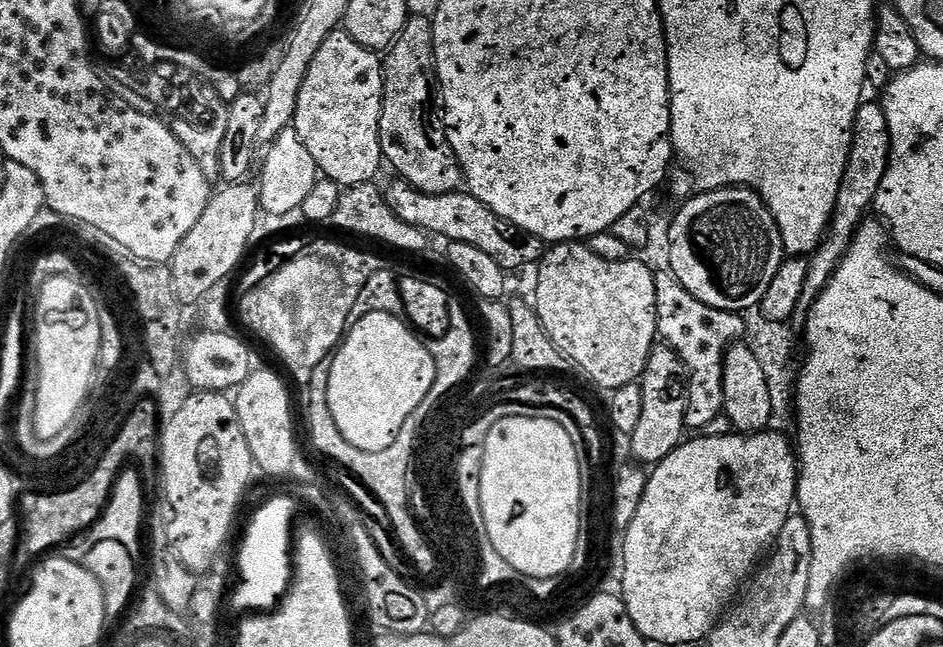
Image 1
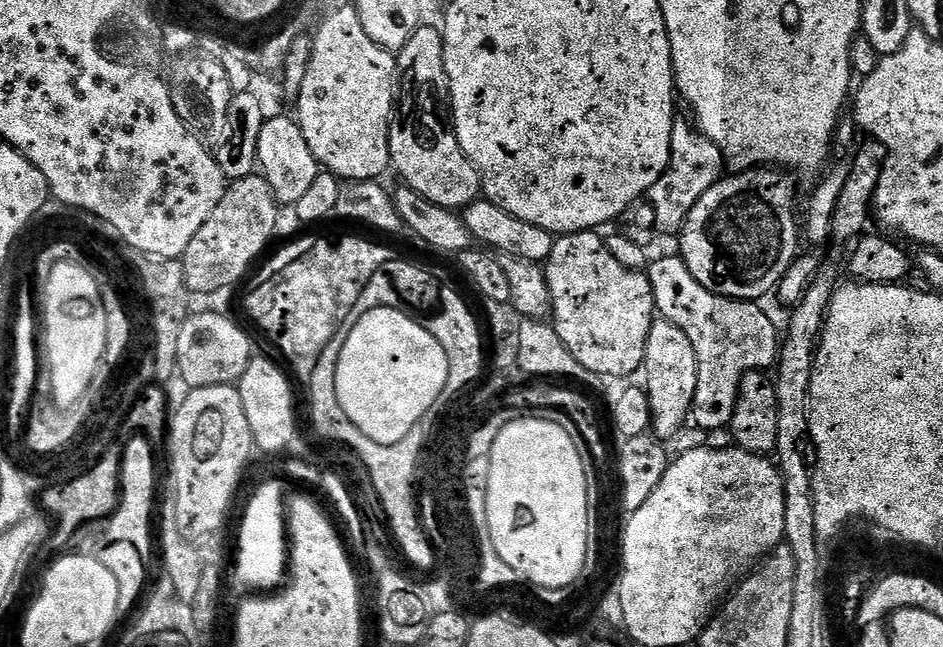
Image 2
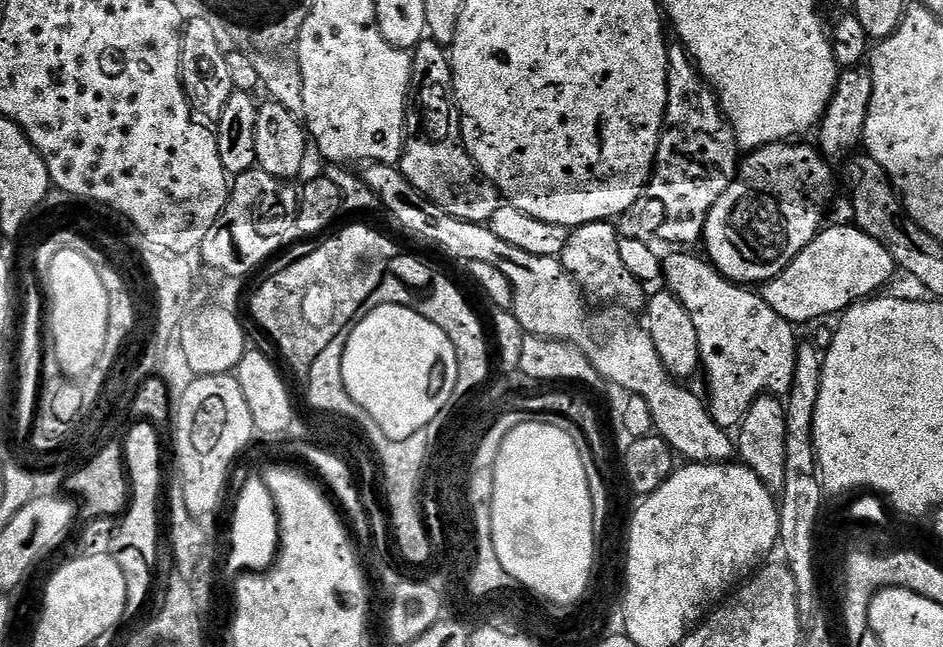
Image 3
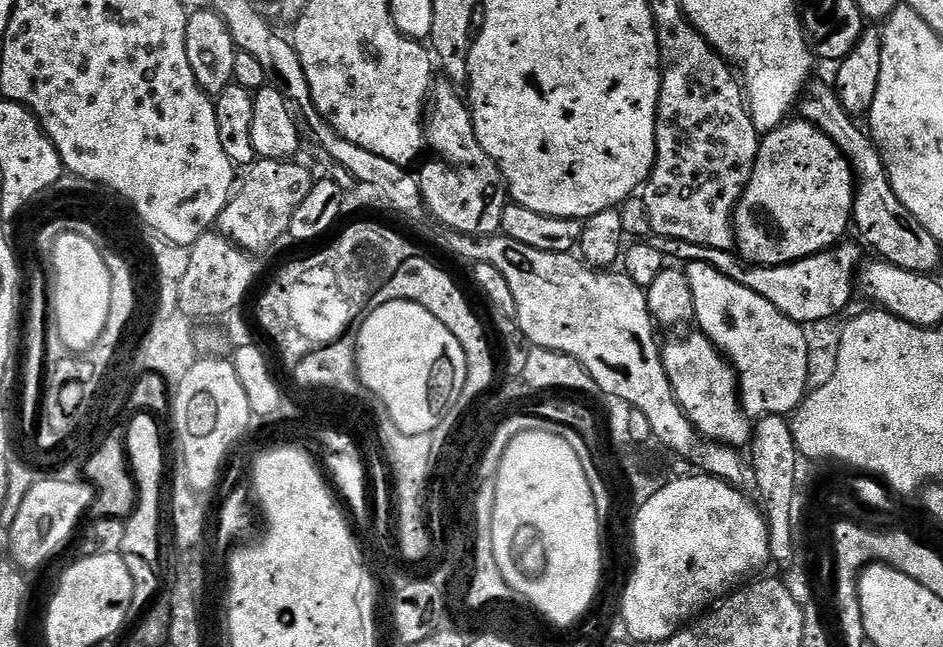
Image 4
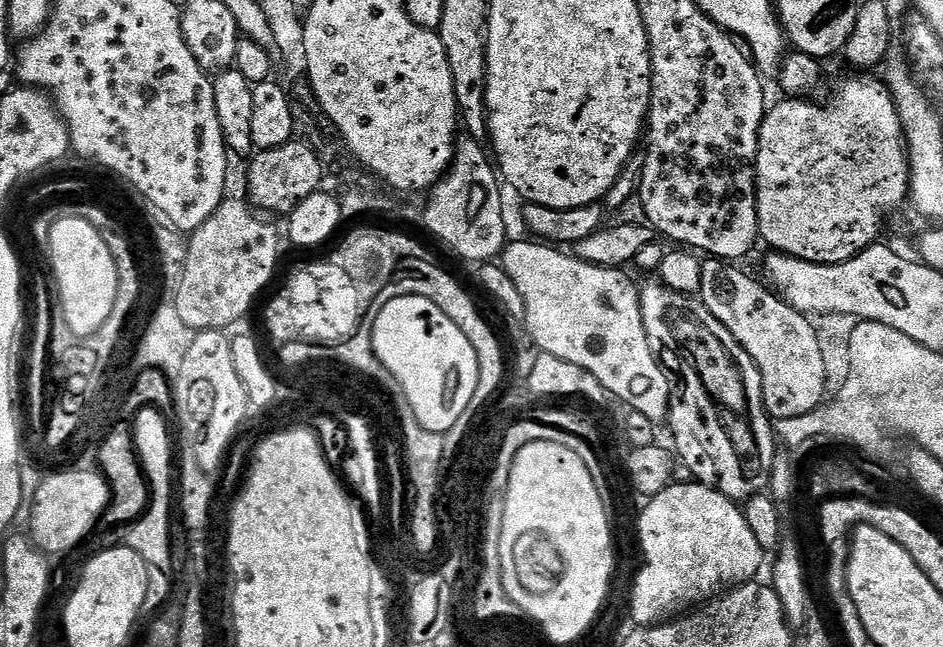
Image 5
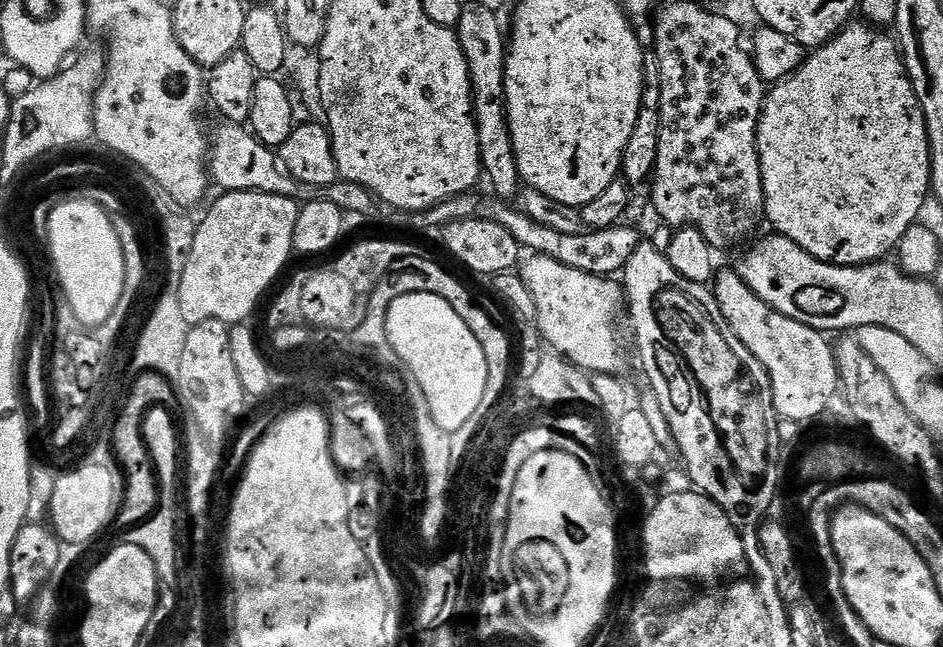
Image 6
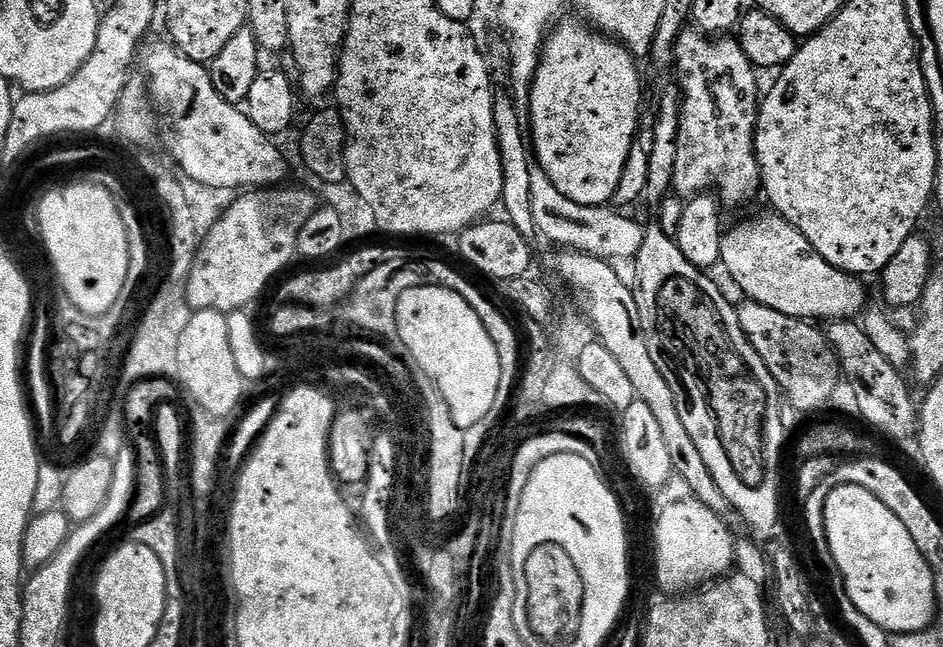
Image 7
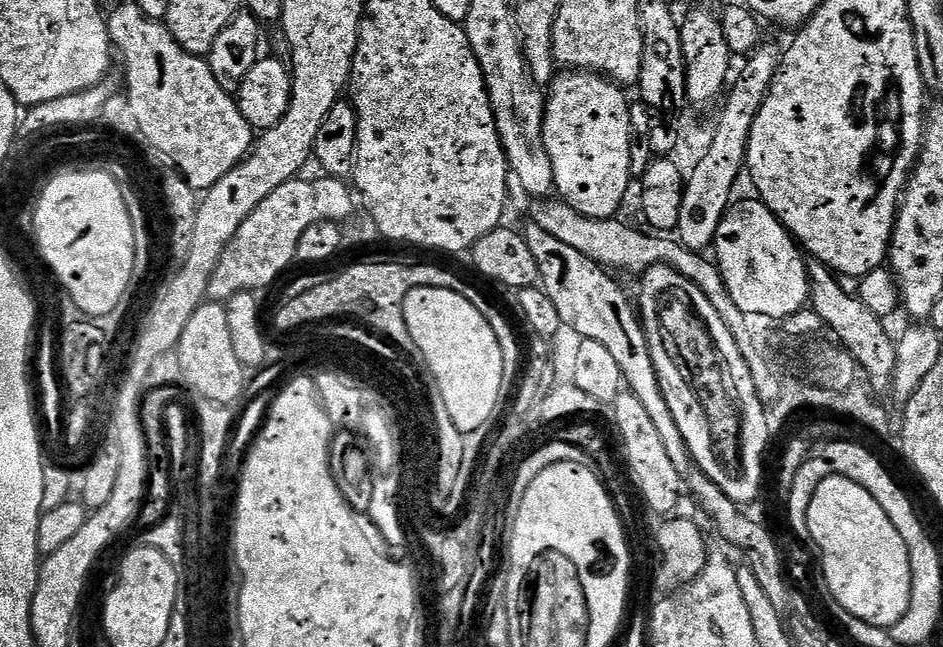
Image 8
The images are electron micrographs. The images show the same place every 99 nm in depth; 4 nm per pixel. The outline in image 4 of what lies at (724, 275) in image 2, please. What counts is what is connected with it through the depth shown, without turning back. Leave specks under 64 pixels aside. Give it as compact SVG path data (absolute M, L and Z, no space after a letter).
M792 118L780 125L772 132L767 133L760 141L760 149L754 162L752 180L746 186L746 190L740 196L740 201L736 203L736 211L732 214L732 227L734 229L734 248L739 255L743 256L749 264L789 264L795 260L801 260L807 256L813 256L819 252L825 252L827 248L832 248L835 244L841 243L845 239L844 231L849 230L852 220L852 200L854 191L854 175L847 159L839 152L838 146L820 129L808 124L801 118Z

